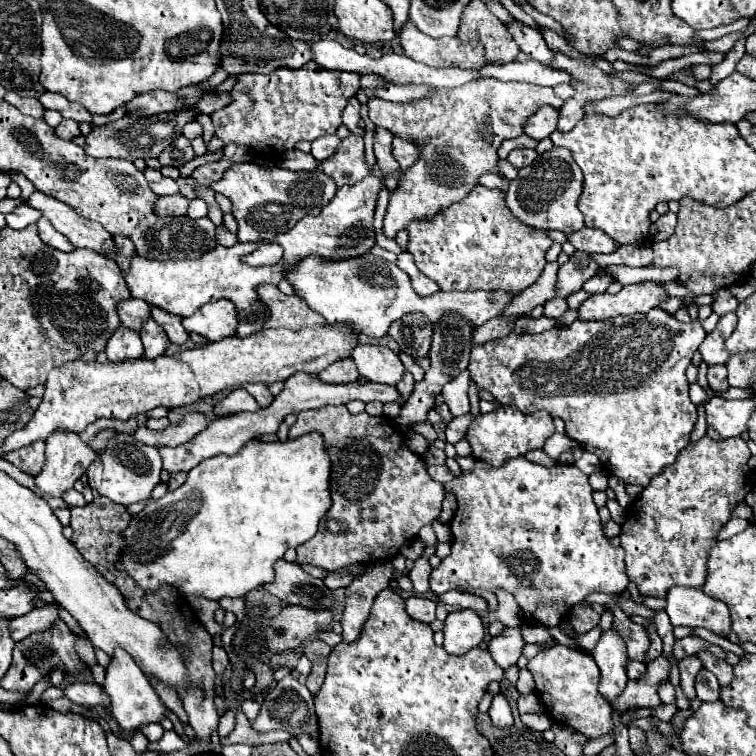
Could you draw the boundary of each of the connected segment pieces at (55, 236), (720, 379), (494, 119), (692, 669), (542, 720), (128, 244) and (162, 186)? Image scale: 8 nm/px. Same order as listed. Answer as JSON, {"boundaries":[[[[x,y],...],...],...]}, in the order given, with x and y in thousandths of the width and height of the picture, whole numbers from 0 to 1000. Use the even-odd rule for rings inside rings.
{"boundaries":[[[[54,288],[54,291],[49,294],[49,302],[52,302],[52,315],[54,315],[62,325],[70,325],[70,328],[75,328],[75,331],[81,331],[81,333],[97,333],[97,331],[99,331],[99,325],[89,317],[89,312],[83,312],[81,307],[75,307],[75,304],[67,299],[67,294],[60,294],[60,288]]],[[[956,481],[938,484],[935,487],[935,503],[938,503],[938,513],[946,516],[946,519],[959,519],[964,513],[964,508],[962,508],[962,487]]],[[[652,103],[628,106],[628,108],[620,108],[615,114],[597,116],[597,119],[578,116],[573,127],[549,132],[549,135],[515,135],[504,130],[491,130],[485,140],[488,140],[488,159],[496,167],[512,169],[522,180],[552,185],[554,190],[560,190],[557,193],[560,209],[554,209],[554,214],[549,214],[549,220],[544,220],[544,225],[536,228],[536,238],[517,257],[515,275],[512,275],[509,294],[507,294],[507,310],[512,315],[522,315],[522,310],[538,302],[546,288],[554,288],[554,286],[560,288],[560,283],[575,283],[575,278],[586,278],[586,272],[594,272],[597,267],[604,267],[607,262],[612,262],[612,257],[623,251],[623,246],[631,241],[636,230],[660,228],[657,225],[657,214],[660,214],[657,196],[663,193],[663,188],[668,183],[689,180],[692,161],[721,138],[731,143],[742,143],[745,132],[734,127],[731,116],[694,111],[694,108],[660,108]]],[[[909,868],[903,873],[898,873],[898,886],[901,886],[901,910],[903,918],[911,926],[919,926],[919,894],[930,881],[925,878],[922,868]]],[[[716,942],[716,944],[689,944],[689,952],[692,952],[694,960],[700,960],[710,968],[718,968],[718,966],[729,963],[729,952],[724,950],[721,942]]],[[[152,312],[152,328],[155,328],[155,336],[157,336],[157,344],[155,349],[160,352],[160,360],[165,360],[168,354],[173,354],[173,347],[171,341],[176,339],[179,328],[176,328],[176,320],[171,315],[163,315],[163,312]]],[[[216,235],[213,241],[200,243],[200,249],[205,251],[208,259],[226,259],[226,257],[237,254],[237,246],[231,241],[226,241],[226,235]]]]}

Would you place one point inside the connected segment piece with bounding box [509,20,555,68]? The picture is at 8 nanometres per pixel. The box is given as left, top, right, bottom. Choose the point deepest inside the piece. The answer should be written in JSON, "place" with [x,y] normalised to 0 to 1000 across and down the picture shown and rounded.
{"place":[701,54]}

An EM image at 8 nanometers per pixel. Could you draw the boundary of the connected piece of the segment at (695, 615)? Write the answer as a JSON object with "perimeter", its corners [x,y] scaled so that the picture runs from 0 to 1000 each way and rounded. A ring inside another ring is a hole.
{"perimeter":[[[890,775],[880,788],[880,810],[890,828],[927,828],[951,841],[962,841],[967,833],[964,807],[956,796],[938,791],[925,778]]]}

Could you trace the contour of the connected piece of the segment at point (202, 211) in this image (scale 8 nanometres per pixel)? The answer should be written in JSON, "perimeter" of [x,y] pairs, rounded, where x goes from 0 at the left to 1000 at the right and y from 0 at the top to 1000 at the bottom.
{"perimeter":[[[266,262],[253,265],[247,286],[253,286],[253,288],[269,288],[269,286],[274,286],[274,267],[269,267]]]}

